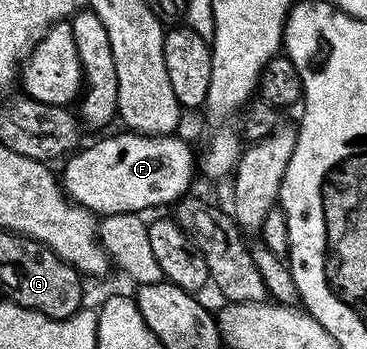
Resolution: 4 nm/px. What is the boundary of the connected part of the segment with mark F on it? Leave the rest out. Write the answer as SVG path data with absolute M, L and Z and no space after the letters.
M123 133L116 134L113 138L104 138L101 142L94 143L93 146L86 147L85 145L83 149L73 153L63 163L65 166L62 186L72 202L79 203L96 216L140 214L150 209L151 206L164 206L167 202L175 204L189 193L188 185L192 182L192 166L194 170L194 150L192 154L191 148L182 139L176 138L177 136Z

